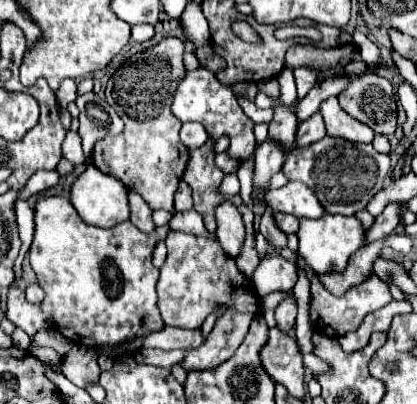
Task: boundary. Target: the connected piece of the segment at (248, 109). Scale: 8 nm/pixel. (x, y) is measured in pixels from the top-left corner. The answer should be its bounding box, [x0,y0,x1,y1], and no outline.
[239,100,273,124]

